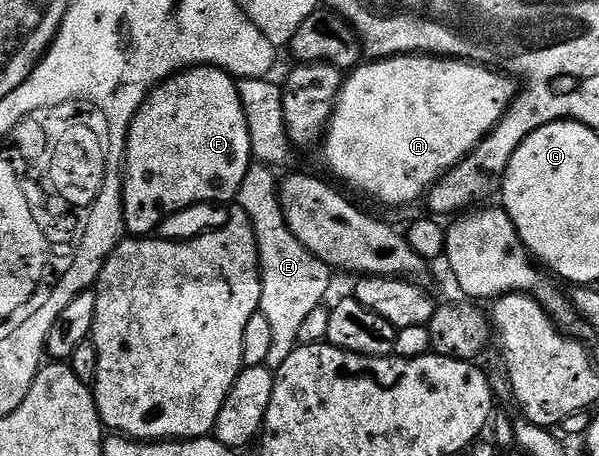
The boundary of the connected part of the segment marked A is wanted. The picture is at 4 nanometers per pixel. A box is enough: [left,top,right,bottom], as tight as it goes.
[322,53,517,207]

